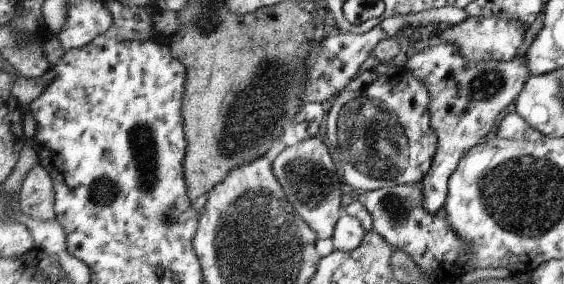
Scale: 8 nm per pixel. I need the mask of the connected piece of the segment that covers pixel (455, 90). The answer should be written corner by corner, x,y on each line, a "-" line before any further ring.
434,41
429,47
425,47
420,53
409,57
405,68
411,69
413,74
428,87
428,93
431,95
429,110
432,111
432,126
436,131
440,141
438,143
438,151
435,155
435,161
432,164
431,171
421,181
425,191
425,209
429,213
438,213
444,209
444,205
448,199
448,184
451,181
453,173
459,167
459,163
464,159
464,156
471,151
473,145
481,143
481,139
495,130
497,127
497,136
517,141
539,141
544,138
541,132
533,129
527,121
515,109
509,111
509,115
501,121
503,111
513,105
515,99
519,99
517,95
523,91
525,81
529,77
532,70
529,69
523,56
515,56
513,61
498,62
498,61
469,61
464,54
459,53
459,47
456,45
447,45
447,43
437,43

